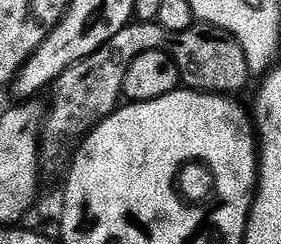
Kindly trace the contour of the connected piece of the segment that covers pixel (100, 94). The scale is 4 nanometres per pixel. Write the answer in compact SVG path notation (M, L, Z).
M132 20L121 28L121 32L117 32L117 36L105 40L105 44L101 44L101 48L97 48L89 56L69 64L69 68L65 68L65 72L58 74L55 81L51 83L49 87L51 106L49 102L41 127L42 161L44 163L57 161L59 158L59 145L66 138L82 139L88 130L92 130L100 120L106 118L112 110L120 105L123 73L129 64L129 60L133 60L133 56L137 56L137 52L164 48L168 56L177 64L180 83L186 89L208 90L210 94L231 94L232 92L239 92L235 90L241 89L246 84L247 77L249 77L245 52L241 48L241 44L229 31L222 30L219 26L192 24L192 26L185 28L181 32L173 32L172 30L166 30L154 20L150 22Z

